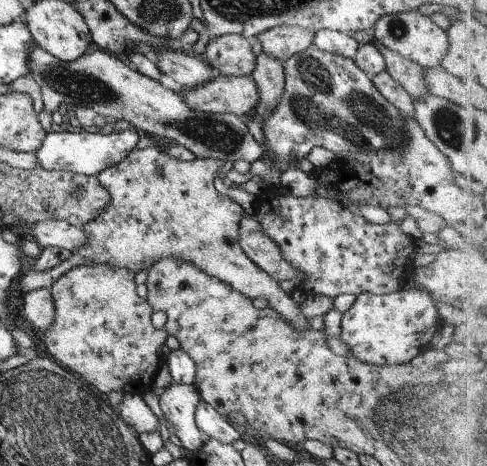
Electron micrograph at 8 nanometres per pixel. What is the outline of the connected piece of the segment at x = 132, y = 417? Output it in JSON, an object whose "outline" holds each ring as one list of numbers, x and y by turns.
{"outline":[[123,394,121,403,116,407,117,414,123,423,135,433,135,435,143,435,143,433,159,433,159,422,157,417,153,415,151,409,145,405,142,397,136,394]]}

